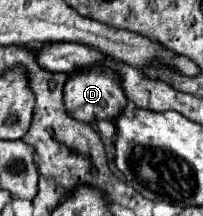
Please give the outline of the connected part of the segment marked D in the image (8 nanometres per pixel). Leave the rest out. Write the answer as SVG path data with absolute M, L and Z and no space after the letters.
M81 71L79 75L73 75L63 89L63 103L65 103L65 111L71 119L83 121L83 123L95 123L95 121L115 121L117 115L123 111L123 107L127 105L127 99L123 95L121 89L121 81L117 81L117 75L113 71Z

